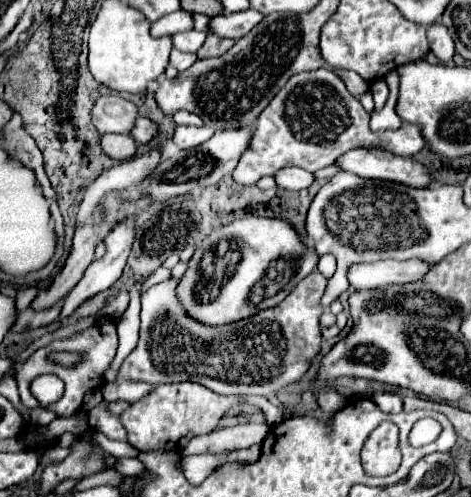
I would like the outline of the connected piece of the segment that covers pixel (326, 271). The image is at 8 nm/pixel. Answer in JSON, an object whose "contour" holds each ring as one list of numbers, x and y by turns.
{"contour":[[321,255,317,269,323,273,323,277,331,279,335,273,335,257,333,255]]}

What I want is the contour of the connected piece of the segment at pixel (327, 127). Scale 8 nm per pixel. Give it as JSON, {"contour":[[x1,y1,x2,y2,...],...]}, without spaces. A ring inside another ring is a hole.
{"contour":[[317,69,291,77,273,101,263,109,251,137,251,145,243,151,233,179,241,185,253,185,265,175,275,175,283,167,303,167,319,171,335,163,343,153,359,147,383,147,401,157,413,157,425,147,419,125,403,123,395,131,381,135,369,131,369,113,347,91,341,77,331,69]]}

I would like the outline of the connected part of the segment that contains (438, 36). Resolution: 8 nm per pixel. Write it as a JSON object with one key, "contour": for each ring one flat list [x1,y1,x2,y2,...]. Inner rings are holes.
{"contour":[[433,23,429,29,427,29,427,39,429,39,429,47,431,47,431,53,443,63,451,63,451,57,455,53,455,47,453,47,453,39,447,31,445,25,441,23]]}

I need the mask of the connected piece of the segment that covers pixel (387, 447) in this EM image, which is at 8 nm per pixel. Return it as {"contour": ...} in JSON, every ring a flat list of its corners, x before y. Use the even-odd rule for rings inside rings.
{"contour":[[381,425,375,429,361,450,361,463,369,476,387,476,401,463,399,429,395,425]]}

